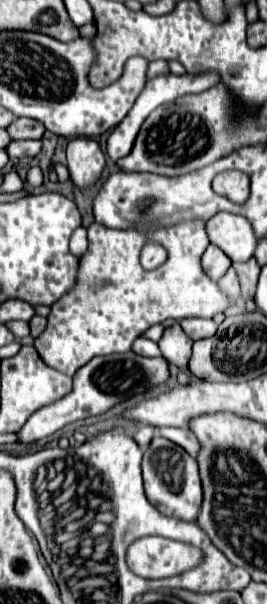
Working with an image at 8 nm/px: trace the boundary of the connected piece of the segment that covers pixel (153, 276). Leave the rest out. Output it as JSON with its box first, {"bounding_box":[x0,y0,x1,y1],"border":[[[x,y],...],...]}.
{"bounding_box":[34,221,232,375],"border":[[[184,221],[172,227],[152,231],[152,239],[164,245],[168,251],[166,263],[152,271],[146,271],[140,265],[140,251],[146,239],[148,235],[134,229],[118,231],[108,229],[100,223],[92,223],[88,227],[88,251],[80,257],[76,285],[52,305],[46,329],[42,331],[40,337],[34,339],[34,347],[46,365],[62,371],[64,375],[74,375],[92,357],[130,351],[134,339],[142,335],[142,331],[146,331],[156,323],[162,323],[164,319],[178,321],[186,317],[212,317],[216,313],[222,313],[228,305],[232,305],[232,301],[226,299],[222,291],[218,291],[218,285],[202,271],[200,257],[210,245],[202,221]]]}

